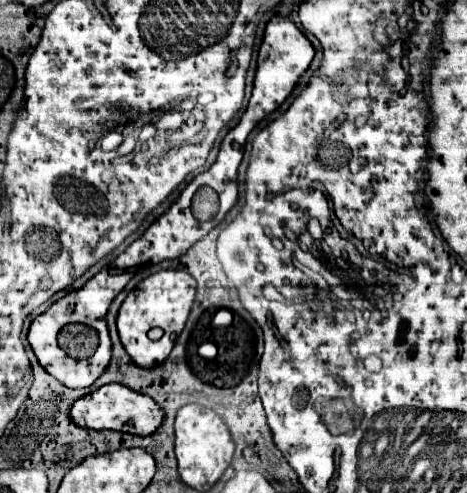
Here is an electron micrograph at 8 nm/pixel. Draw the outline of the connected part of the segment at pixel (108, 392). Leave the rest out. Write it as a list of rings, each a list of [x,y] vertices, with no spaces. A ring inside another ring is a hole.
[[[109,383],[109,385],[103,385],[101,389],[85,395],[85,397],[77,399],[71,409],[71,419],[79,427],[113,429],[113,431],[121,431],[121,433],[147,437],[147,435],[153,435],[163,425],[165,411],[151,397],[137,393],[121,383]]]

